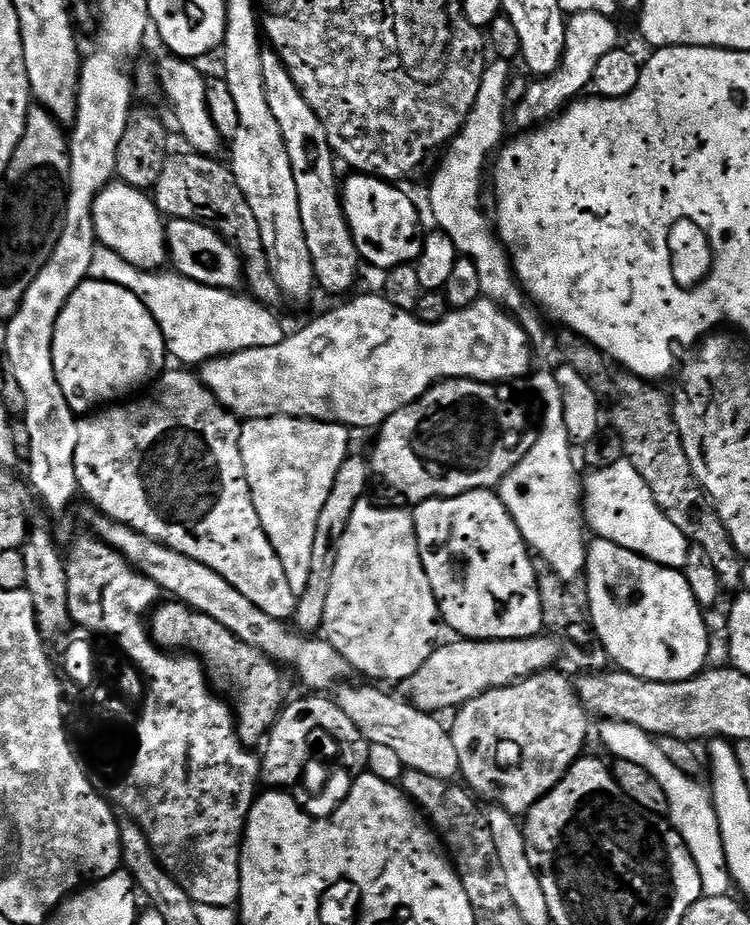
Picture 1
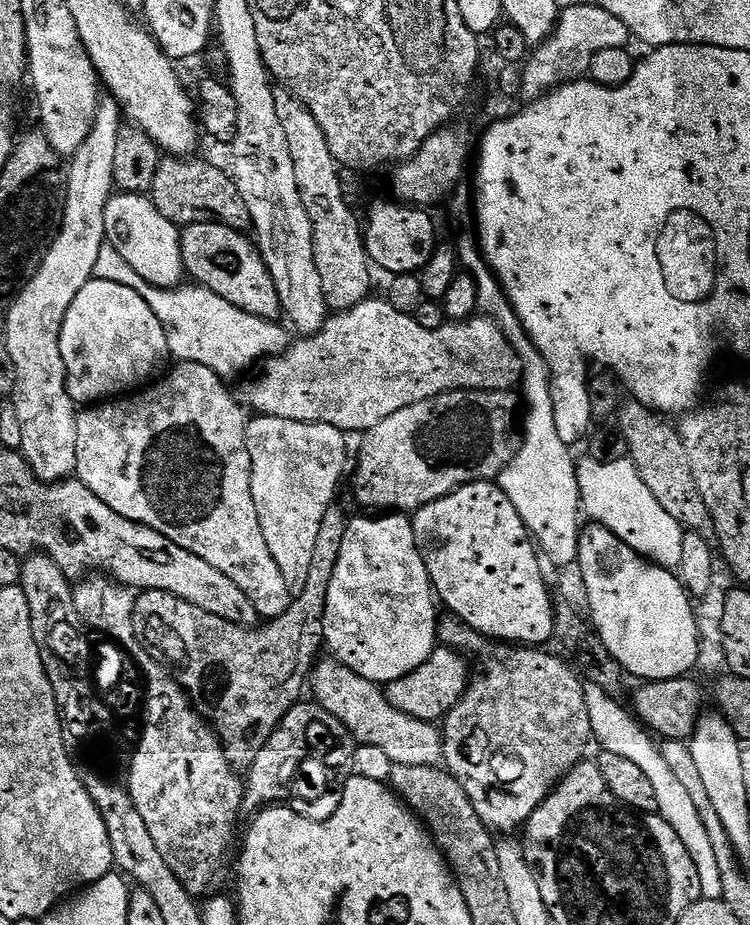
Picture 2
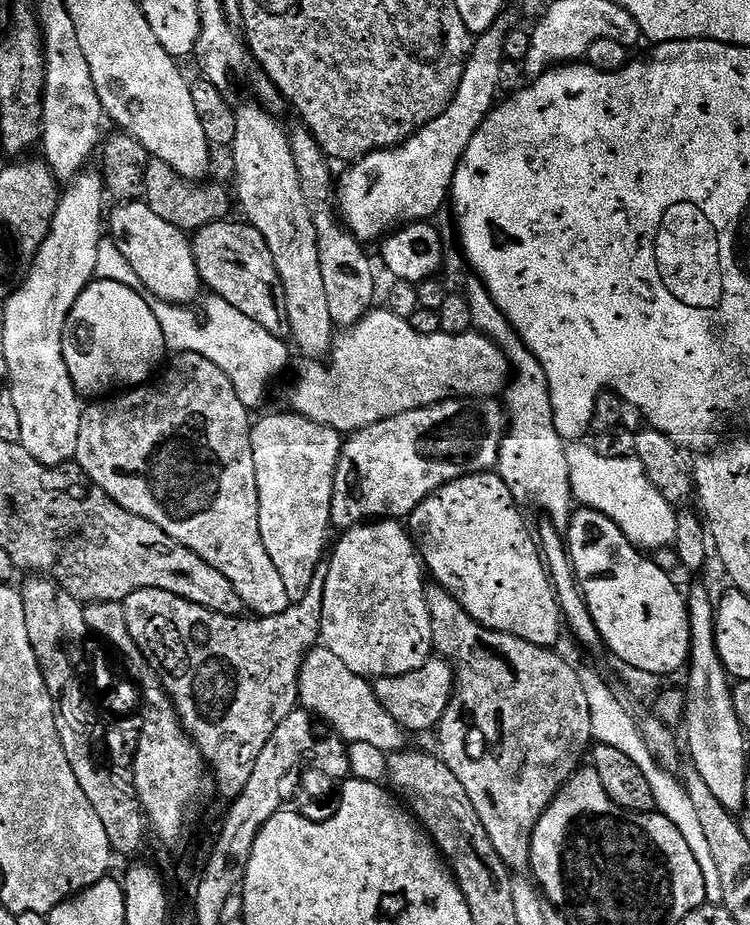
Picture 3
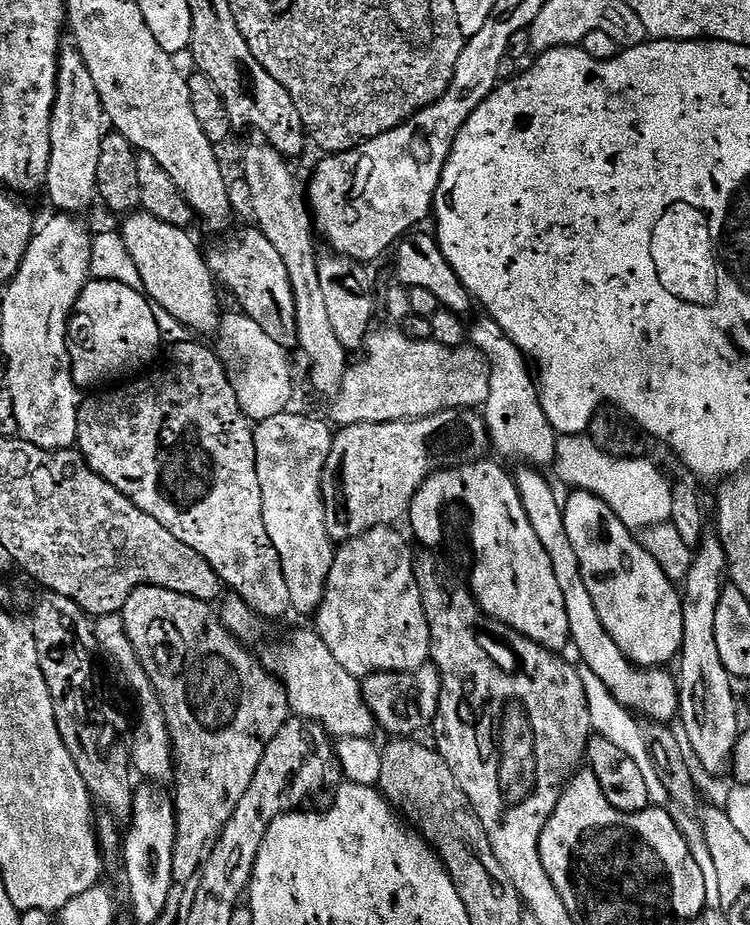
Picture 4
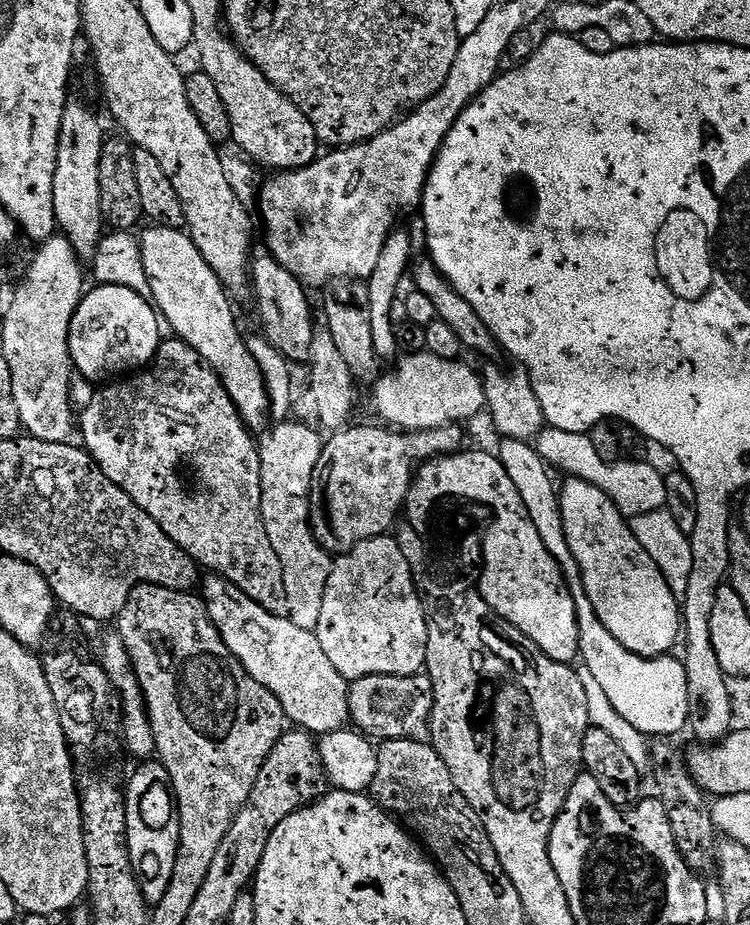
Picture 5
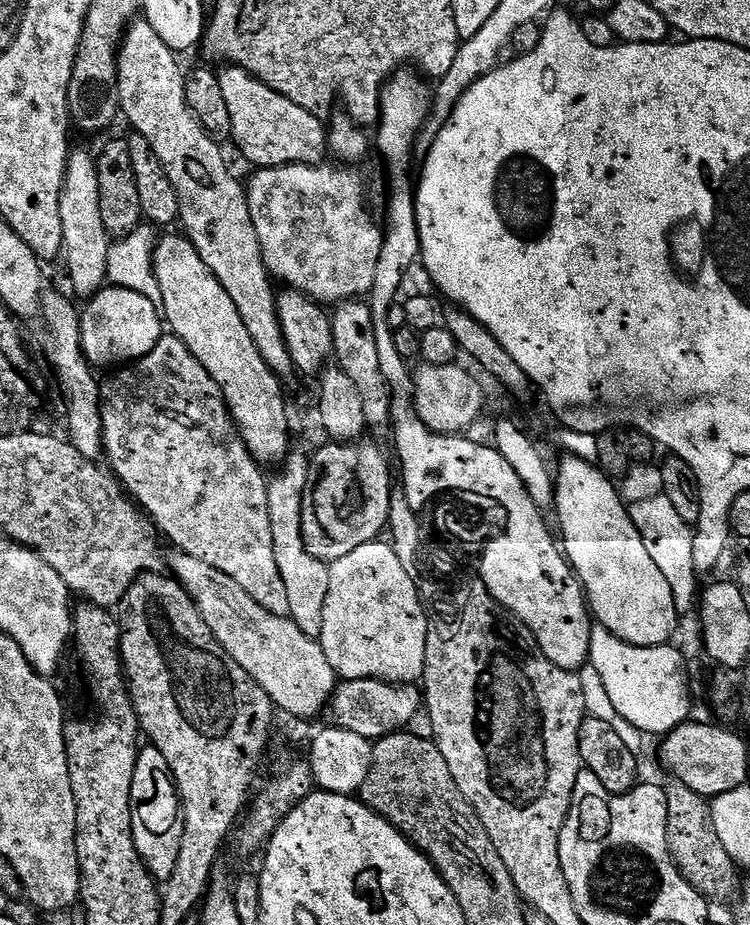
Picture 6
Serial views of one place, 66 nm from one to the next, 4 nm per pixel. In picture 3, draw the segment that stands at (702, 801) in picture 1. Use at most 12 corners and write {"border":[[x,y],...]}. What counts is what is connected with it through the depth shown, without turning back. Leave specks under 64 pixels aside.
{"border":[[579,669],[597,745],[642,770],[661,812],[702,866],[720,904],[710,845],[683,783],[660,767],[603,675]]}

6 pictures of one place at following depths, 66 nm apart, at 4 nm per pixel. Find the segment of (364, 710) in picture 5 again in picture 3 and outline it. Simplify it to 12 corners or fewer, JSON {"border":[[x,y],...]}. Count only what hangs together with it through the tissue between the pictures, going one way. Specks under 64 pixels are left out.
{"border":[[447,660],[379,677],[382,706],[405,733],[439,725],[452,700]]}

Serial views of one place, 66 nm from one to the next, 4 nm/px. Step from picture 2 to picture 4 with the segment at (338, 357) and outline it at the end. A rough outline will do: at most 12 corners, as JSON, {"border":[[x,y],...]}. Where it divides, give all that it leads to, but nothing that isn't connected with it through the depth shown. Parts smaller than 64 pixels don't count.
{"border":[[373,331],[335,393],[333,425],[479,409],[475,346]]}

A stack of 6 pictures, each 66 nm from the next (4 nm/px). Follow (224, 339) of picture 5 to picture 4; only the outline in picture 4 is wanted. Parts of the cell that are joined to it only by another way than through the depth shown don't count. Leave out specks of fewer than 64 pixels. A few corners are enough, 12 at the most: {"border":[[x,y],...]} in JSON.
{"border":[[122,227],[140,288],[196,332],[221,327],[217,281],[183,228]]}

